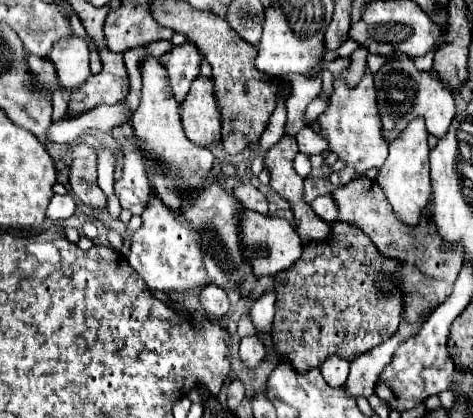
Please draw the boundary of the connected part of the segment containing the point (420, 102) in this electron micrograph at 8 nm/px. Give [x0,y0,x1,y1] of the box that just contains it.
[375,56,455,142]

